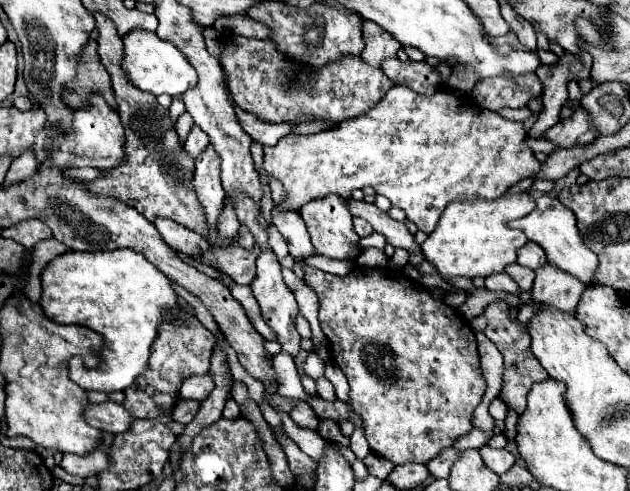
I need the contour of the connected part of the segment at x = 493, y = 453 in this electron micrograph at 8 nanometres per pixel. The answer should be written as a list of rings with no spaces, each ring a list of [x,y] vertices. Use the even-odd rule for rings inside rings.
[[[485,445],[485,447],[479,449],[479,453],[481,453],[481,459],[483,459],[485,467],[491,469],[493,473],[497,473],[497,475],[503,475],[515,463],[515,457],[507,449],[493,449],[493,447]]]

